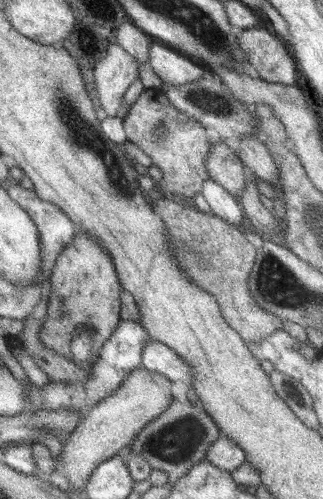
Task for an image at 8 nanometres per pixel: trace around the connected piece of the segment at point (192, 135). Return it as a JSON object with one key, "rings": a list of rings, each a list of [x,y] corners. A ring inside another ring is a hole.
{"rings":[[[145,89],[129,107],[123,126],[127,139],[149,155],[153,165],[162,171],[162,178],[155,186],[164,197],[189,199],[201,192],[203,181],[210,178],[206,156],[213,135],[198,121],[176,109],[161,89]]]}

